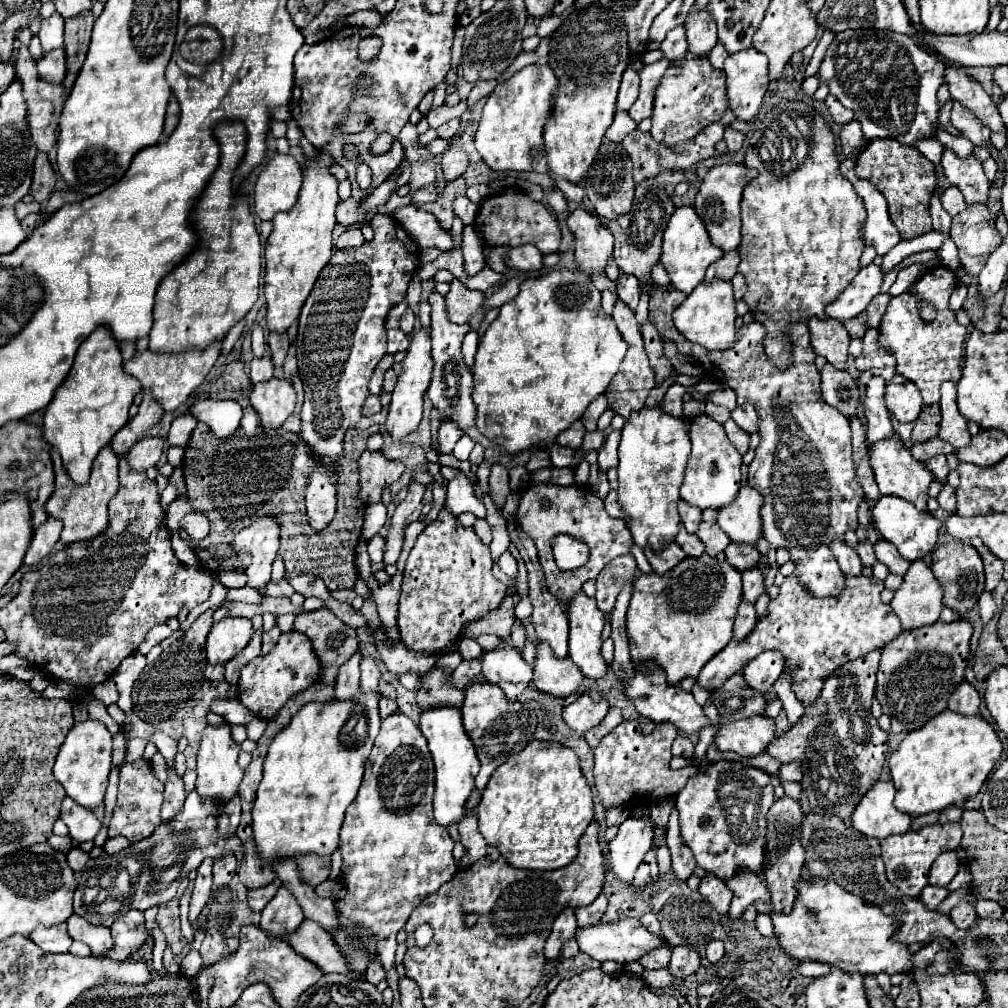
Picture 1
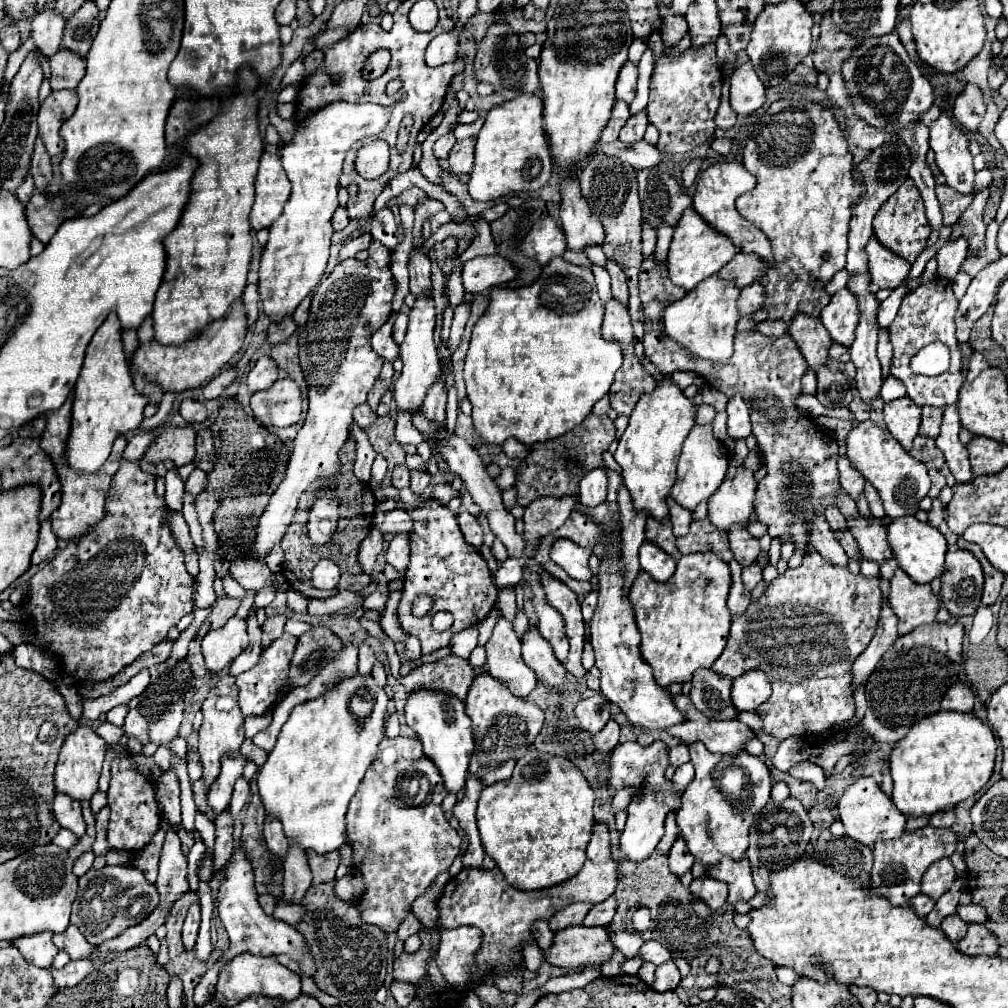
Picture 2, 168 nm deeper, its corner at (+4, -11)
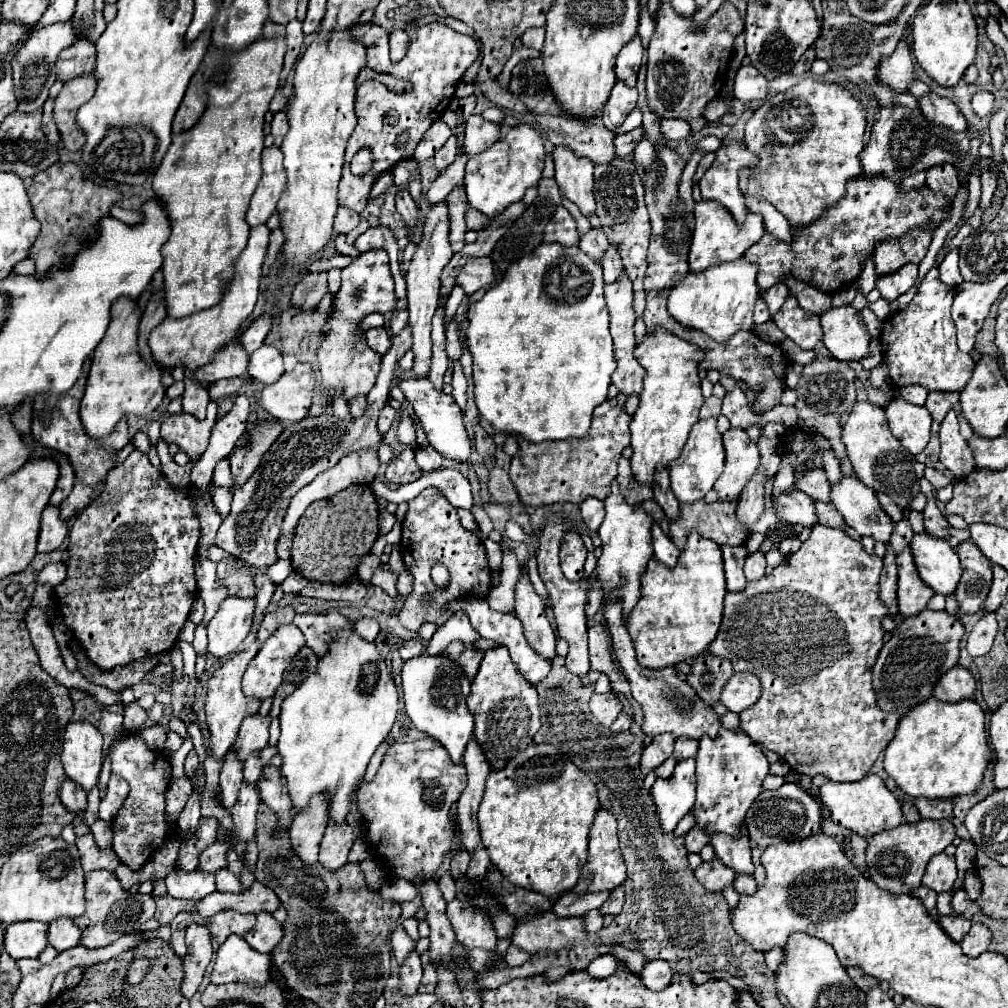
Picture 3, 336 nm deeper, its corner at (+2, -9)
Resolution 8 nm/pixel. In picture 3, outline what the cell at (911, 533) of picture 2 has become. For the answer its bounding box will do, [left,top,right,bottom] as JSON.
[912,535,962,595]

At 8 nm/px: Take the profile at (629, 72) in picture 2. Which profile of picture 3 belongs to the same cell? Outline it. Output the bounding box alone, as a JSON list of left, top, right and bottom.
[616,35,644,87]

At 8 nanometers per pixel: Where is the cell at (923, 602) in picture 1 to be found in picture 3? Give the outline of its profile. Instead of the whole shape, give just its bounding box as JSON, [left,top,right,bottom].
[896,547,934,619]

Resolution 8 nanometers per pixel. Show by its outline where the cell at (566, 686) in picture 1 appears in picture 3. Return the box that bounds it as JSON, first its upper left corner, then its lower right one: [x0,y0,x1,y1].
[516,567,556,659]

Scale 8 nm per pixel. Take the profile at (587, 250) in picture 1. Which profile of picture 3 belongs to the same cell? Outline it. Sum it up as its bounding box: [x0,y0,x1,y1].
[552,147,594,215]

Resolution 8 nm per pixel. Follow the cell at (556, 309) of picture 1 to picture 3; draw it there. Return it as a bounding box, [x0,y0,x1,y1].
[466,243,616,443]

